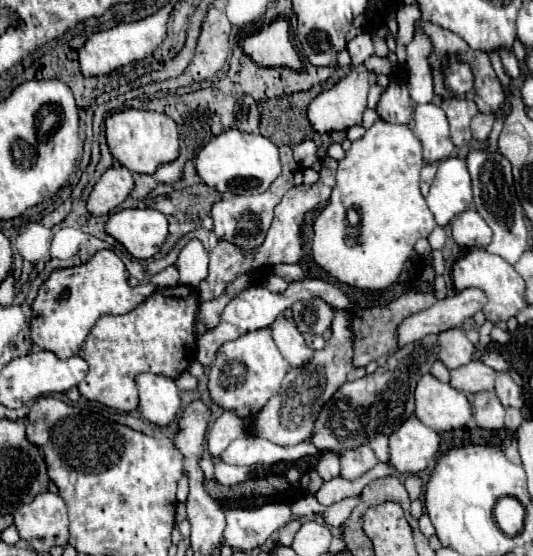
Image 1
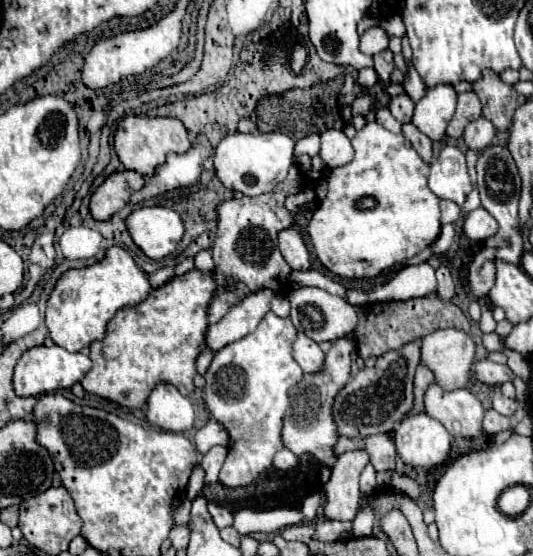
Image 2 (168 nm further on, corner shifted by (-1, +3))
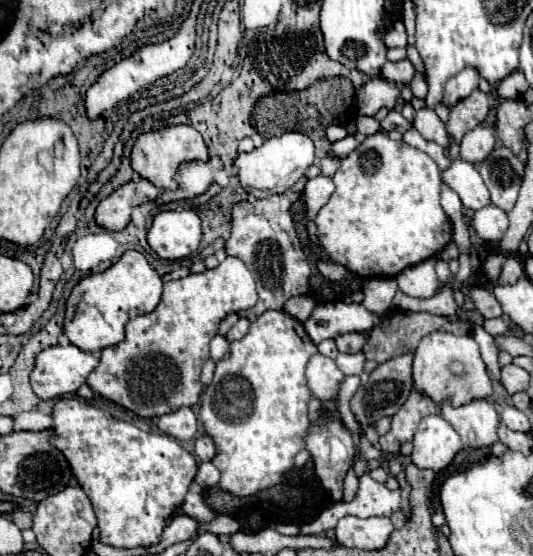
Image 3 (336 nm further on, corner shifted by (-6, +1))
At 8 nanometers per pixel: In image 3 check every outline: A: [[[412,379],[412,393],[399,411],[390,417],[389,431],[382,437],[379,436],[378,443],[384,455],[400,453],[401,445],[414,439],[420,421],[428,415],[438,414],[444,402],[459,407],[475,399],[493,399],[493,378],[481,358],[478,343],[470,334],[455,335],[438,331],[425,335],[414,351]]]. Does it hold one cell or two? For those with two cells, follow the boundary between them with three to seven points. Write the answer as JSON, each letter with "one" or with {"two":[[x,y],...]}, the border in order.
{"A":{"two":[[413,390],[428,396],[438,409]]}}

